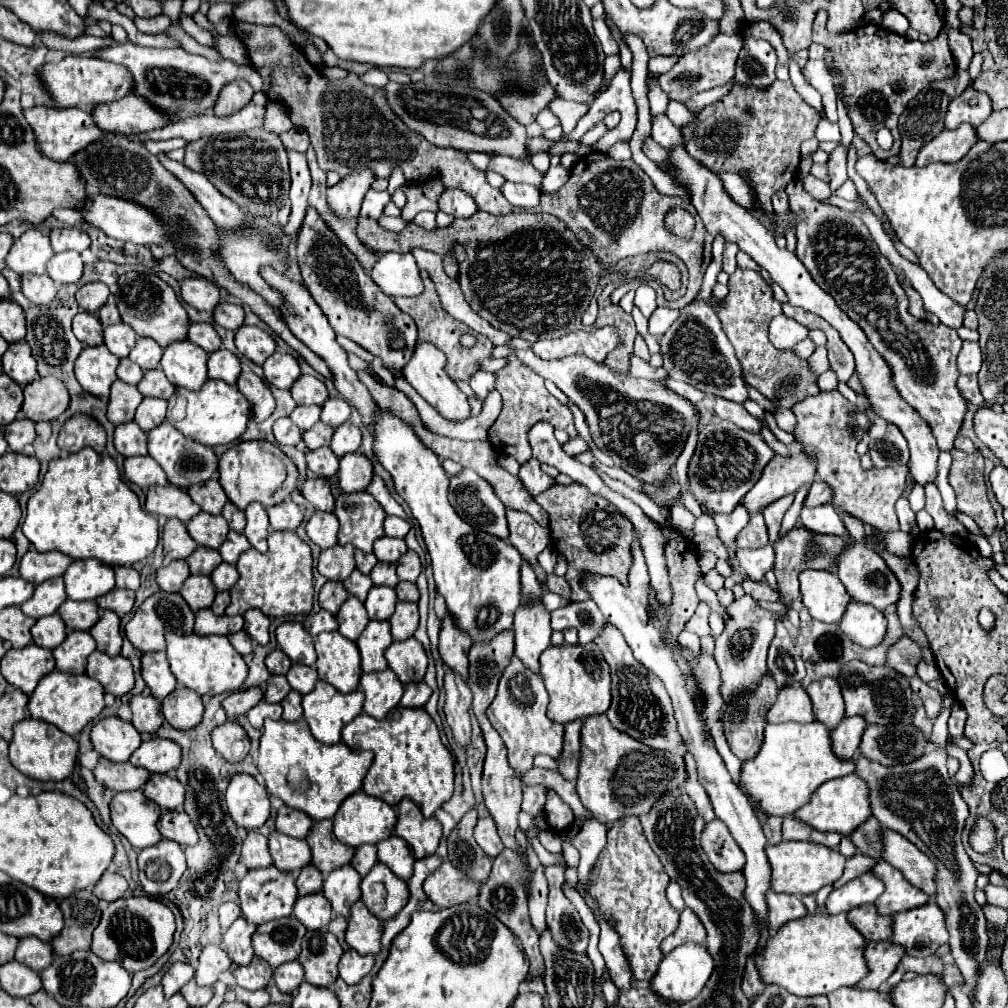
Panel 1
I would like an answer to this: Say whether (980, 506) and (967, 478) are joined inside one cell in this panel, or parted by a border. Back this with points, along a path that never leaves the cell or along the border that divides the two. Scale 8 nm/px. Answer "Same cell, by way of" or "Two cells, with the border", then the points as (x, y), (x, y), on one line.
Same cell, by way of (967, 493)

